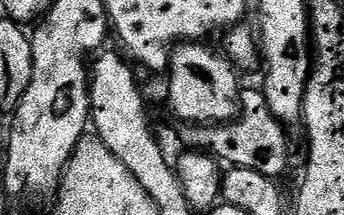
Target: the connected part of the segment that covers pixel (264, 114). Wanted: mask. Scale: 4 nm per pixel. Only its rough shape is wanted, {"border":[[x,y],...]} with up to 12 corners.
{"border":[[245,87],[242,115],[188,126],[189,149],[280,178],[289,129],[263,91]]}

